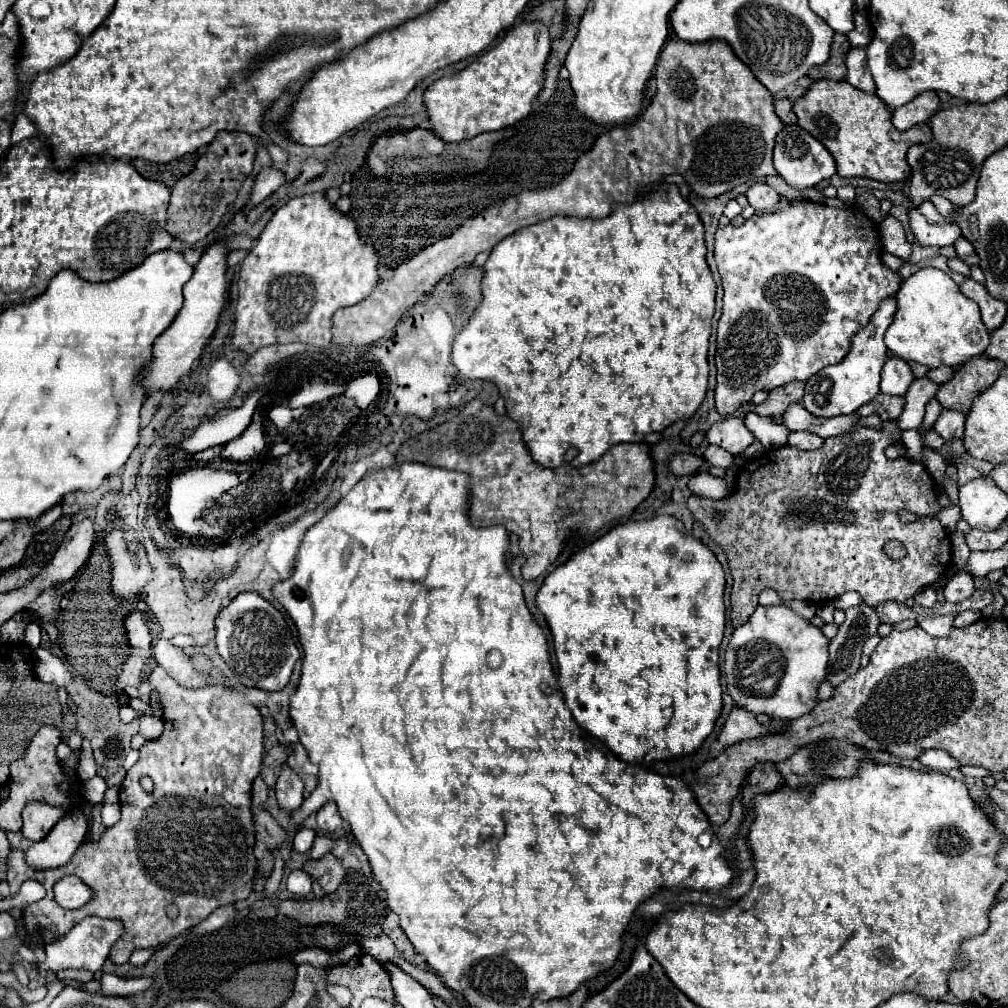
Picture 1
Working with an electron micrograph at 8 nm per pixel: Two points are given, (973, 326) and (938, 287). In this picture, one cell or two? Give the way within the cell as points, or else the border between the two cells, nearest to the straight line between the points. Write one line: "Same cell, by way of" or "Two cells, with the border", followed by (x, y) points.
Same cell, by way of (966, 306)

